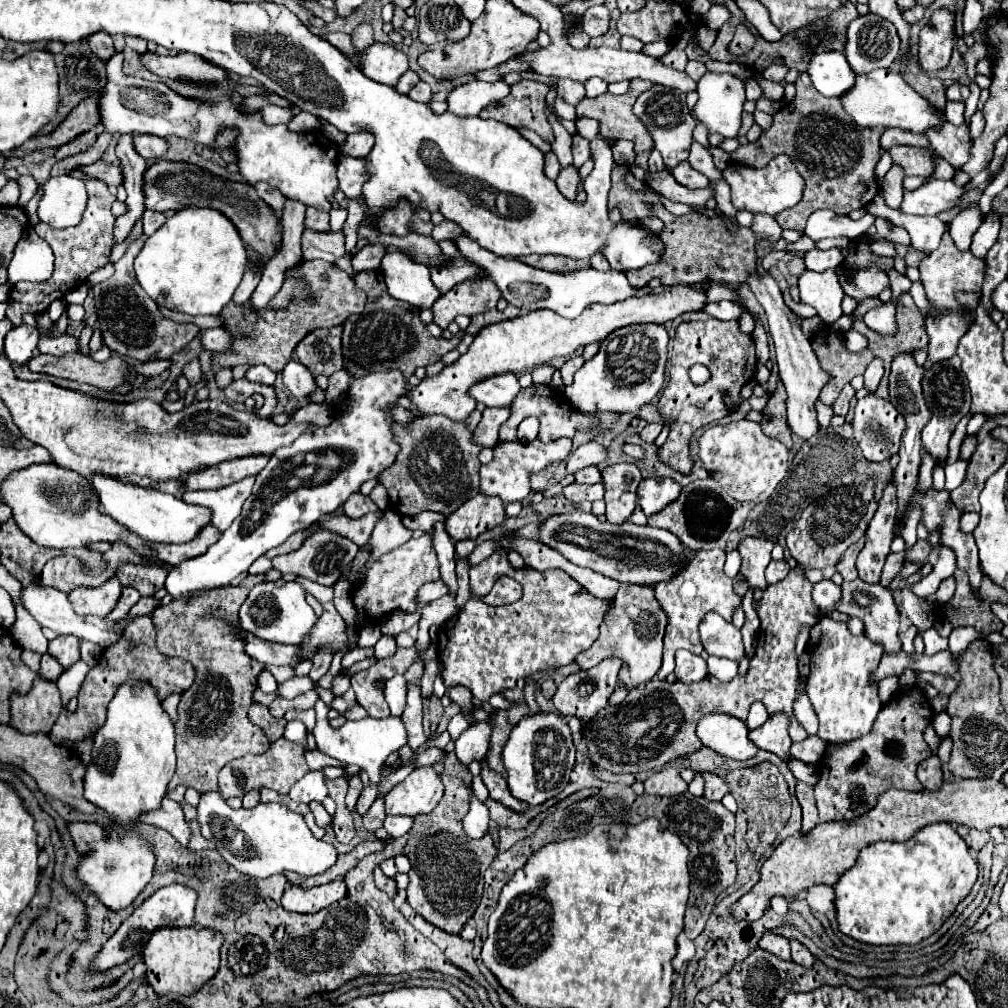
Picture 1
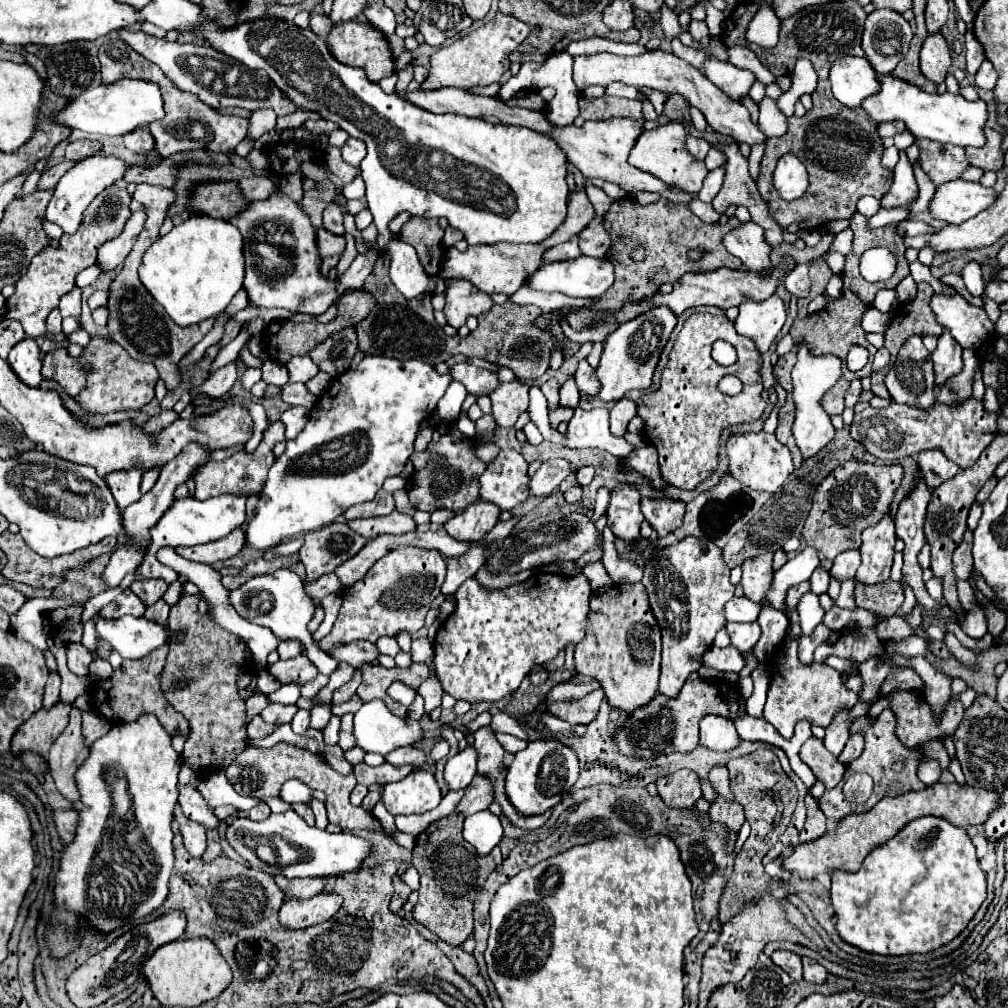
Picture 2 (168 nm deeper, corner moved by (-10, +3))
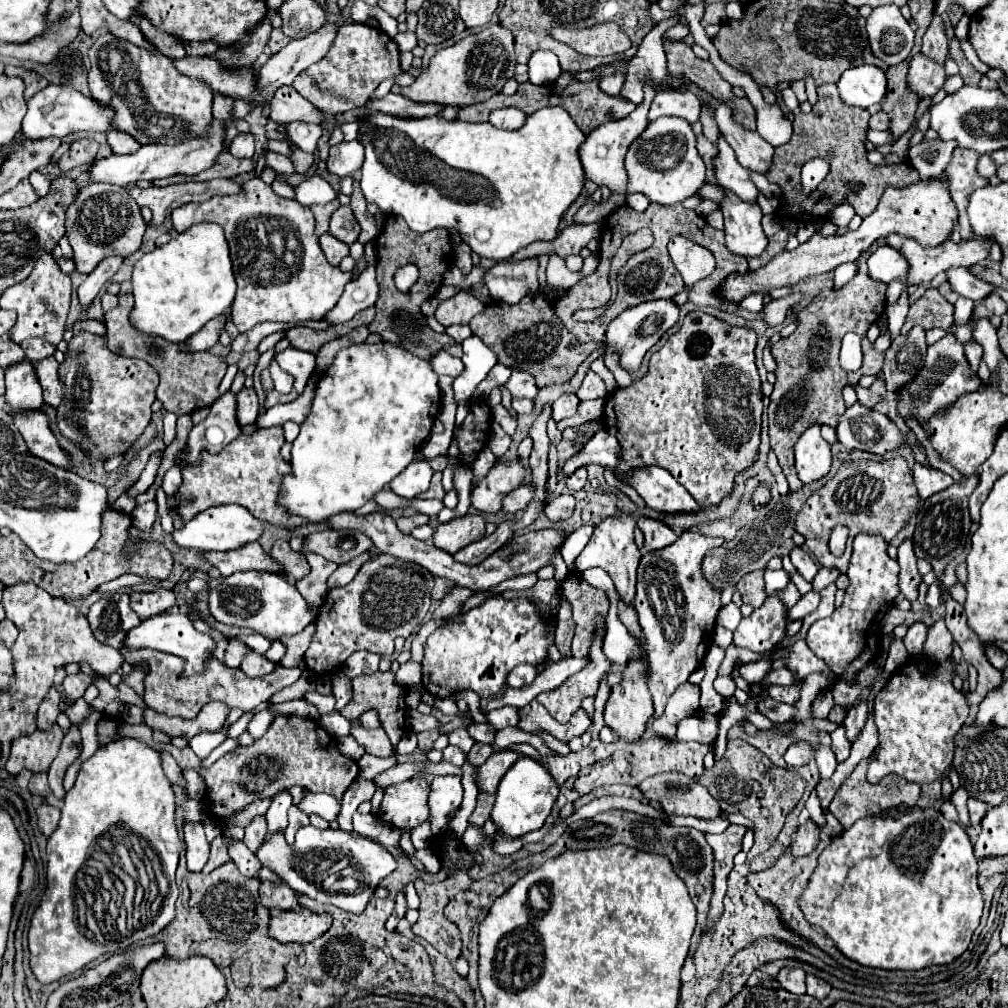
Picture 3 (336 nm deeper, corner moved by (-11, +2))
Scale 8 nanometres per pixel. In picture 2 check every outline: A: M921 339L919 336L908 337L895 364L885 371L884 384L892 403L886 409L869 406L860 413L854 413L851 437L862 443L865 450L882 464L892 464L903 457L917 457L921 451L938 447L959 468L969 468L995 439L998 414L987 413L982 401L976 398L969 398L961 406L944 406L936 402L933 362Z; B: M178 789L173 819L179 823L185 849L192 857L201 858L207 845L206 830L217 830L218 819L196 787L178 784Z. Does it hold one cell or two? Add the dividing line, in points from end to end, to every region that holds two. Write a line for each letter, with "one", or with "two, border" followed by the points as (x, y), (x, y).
A: two, border (935, 401), (931, 408), (927, 410), (896, 401), (892, 402)
B: two, border (178, 804), (186, 816), (202, 824), (206, 829)

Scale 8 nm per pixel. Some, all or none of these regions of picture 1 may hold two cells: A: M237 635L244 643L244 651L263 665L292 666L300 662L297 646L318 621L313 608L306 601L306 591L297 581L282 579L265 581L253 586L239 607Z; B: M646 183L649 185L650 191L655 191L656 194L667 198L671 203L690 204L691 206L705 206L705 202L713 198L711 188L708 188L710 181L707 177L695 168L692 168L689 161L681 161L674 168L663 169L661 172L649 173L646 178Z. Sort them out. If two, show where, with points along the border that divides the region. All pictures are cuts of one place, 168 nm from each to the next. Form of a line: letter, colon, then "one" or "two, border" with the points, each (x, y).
A: two, border (238, 628), (242, 627), (263, 639), (294, 644), (296, 646)
B: two, border (669, 170), (672, 177), (685, 187), (707, 188)

